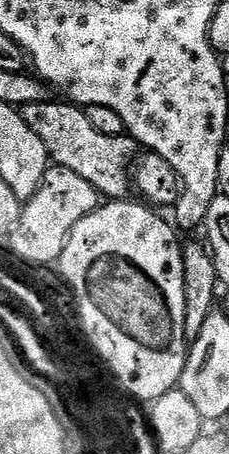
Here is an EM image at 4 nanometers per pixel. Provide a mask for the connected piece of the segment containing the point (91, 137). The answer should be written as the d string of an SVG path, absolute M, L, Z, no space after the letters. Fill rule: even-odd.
M46 101L20 108L23 121L39 133L39 141L47 145L49 158L56 166L79 173L83 181L91 181L98 196L109 201L121 201L131 191L131 168L139 154L139 144L132 135L126 133L107 137L87 121L84 110L68 101L53 103Z

